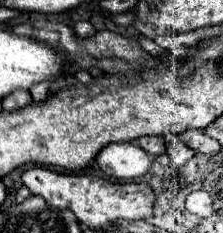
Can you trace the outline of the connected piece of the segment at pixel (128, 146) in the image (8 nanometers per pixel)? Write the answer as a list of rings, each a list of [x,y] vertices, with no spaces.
[[[135,142],[109,144],[97,154],[95,160],[113,180],[133,180],[151,170],[149,154]]]

